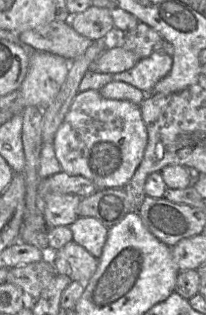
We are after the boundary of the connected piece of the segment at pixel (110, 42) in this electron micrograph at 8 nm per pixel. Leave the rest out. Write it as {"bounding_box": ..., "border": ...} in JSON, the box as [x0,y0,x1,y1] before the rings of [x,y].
{"bounding_box":[105,22,164,60],"border":[[[139,22],[134,29],[125,32],[122,37],[114,27],[105,38],[106,49],[122,46],[135,53],[139,60],[161,50],[164,43],[162,36],[143,22]]]}

